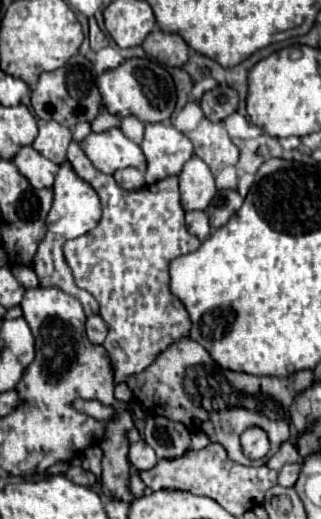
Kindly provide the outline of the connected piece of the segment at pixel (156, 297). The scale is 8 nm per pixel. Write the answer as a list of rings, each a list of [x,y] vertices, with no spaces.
[[[74,140],[68,146],[68,160],[74,172],[82,180],[90,182],[94,190],[98,192],[102,200],[102,218],[94,230],[74,240],[68,240],[64,244],[64,258],[72,270],[76,286],[88,290],[100,304],[100,316],[108,324],[108,336],[104,340],[106,352],[114,366],[114,380],[118,384],[118,382],[124,382],[128,376],[142,372],[146,366],[154,362],[154,358],[160,352],[164,352],[172,342],[176,342],[178,338],[190,332],[190,316],[186,314],[186,308],[182,306],[182,302],[174,298],[174,294],[170,292],[168,266],[174,258],[194,252],[200,246],[200,240],[194,234],[190,234],[184,224],[184,210],[180,204],[176,176],[170,176],[166,180],[160,180],[152,186],[144,186],[134,192],[126,192],[114,182],[112,176],[98,172],[90,164],[86,154],[80,150],[78,142]]]

